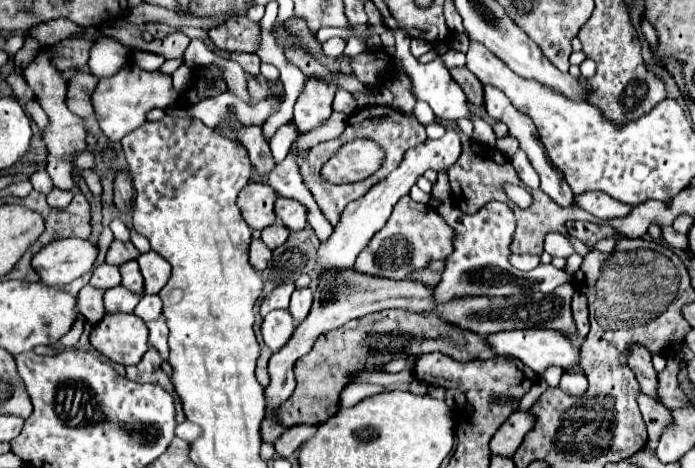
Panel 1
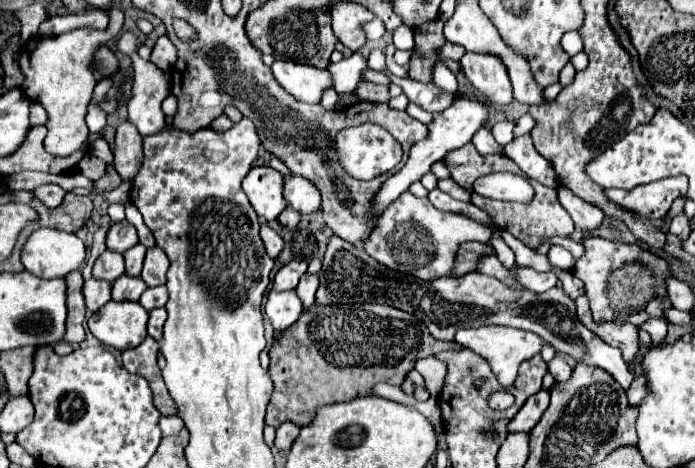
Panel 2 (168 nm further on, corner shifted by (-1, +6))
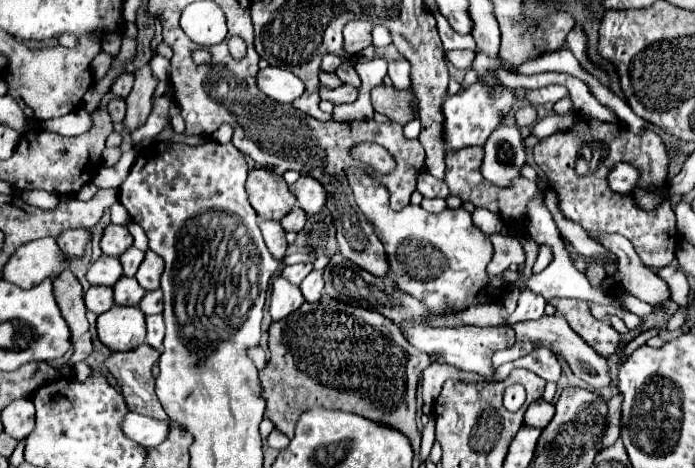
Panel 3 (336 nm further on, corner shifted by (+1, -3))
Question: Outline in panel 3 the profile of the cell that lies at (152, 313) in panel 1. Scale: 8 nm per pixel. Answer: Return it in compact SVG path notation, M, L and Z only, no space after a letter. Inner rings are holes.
M161 289L147 291L147 293L145 293L145 297L141 299L139 307L141 307L141 311L143 311L145 315L161 313L161 311L163 311L163 293L161 293Z

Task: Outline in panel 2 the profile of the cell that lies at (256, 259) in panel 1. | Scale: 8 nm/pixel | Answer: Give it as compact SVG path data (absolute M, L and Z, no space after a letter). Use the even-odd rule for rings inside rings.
M261 224L261 240L265 244L265 252L275 260L283 248L283 238L267 224Z

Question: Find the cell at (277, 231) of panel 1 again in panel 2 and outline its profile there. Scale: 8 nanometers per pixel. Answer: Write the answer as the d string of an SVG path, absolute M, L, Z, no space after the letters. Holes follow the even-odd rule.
M289 206L279 214L279 224L283 230L293 230L299 224L299 214L295 214L295 210L291 210Z

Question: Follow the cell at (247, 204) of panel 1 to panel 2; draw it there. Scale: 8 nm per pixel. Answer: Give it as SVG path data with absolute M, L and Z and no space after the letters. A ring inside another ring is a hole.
M253 166L243 180L243 192L263 220L275 220L287 206L283 198L283 176L271 166Z

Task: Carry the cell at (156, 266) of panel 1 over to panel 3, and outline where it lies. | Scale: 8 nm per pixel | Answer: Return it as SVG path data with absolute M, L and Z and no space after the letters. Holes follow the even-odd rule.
M147 251L145 253L145 259L139 267L139 271L135 273L135 279L139 281L139 285L147 291L153 291L153 289L159 289L159 279L161 279L161 271L163 271L163 259L153 253L153 251Z

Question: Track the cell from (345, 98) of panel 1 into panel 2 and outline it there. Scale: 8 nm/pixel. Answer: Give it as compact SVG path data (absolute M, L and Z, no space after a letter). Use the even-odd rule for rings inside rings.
M353 52L349 58L331 64L329 70L333 74L333 90L337 90L337 94L353 94L365 66L367 60L359 52Z

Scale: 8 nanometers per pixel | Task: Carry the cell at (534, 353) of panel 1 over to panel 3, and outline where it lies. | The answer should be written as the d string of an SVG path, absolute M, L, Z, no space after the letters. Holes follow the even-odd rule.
M401 321L401 323L397 323L397 327L405 335L405 339L409 343L413 343L413 347L417 347L419 351L427 353L431 357L431 361L441 357L447 365L453 365L453 367L463 369L463 371L475 371L475 373L481 373L485 377L491 377L495 371L491 367L493 353L497 349L507 349L515 343L515 333L513 333L513 329L507 329L507 327L463 325L457 329L433 329L429 325L413 325L411 321Z

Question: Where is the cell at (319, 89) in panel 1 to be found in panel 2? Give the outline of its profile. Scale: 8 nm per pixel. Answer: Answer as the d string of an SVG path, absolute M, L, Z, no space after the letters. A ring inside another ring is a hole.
M275 60L271 70L273 70L273 76L277 78L277 82L291 96L295 96L297 100L307 102L307 104L319 104L323 92L333 88L333 78L327 68L321 70L321 68L307 66L307 64Z

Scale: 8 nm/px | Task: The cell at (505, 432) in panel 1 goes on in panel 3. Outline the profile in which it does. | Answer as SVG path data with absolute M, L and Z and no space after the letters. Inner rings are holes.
M539 399L539 401L533 401L531 407L527 409L525 423L529 423L531 427L545 427L551 423L553 415L555 415L555 405Z

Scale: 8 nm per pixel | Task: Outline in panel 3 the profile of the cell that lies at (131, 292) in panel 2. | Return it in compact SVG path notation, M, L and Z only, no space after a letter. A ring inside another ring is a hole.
M121 277L115 285L113 285L113 293L115 293L115 303L117 305L139 305L141 297L145 295L145 289L137 283L135 277Z

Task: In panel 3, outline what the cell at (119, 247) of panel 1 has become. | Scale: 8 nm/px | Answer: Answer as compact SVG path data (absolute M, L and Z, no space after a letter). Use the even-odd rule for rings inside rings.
M109 223L103 231L103 237L101 237L101 251L105 255L113 255L113 257L119 257L121 253L125 253L129 247L133 245L133 237L131 233L127 231L125 225L113 225Z

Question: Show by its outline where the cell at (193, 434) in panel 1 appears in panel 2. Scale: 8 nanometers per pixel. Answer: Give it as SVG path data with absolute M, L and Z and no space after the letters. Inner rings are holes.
M163 416L159 420L159 426L163 430L163 436L175 436L185 428L185 422L179 416Z

